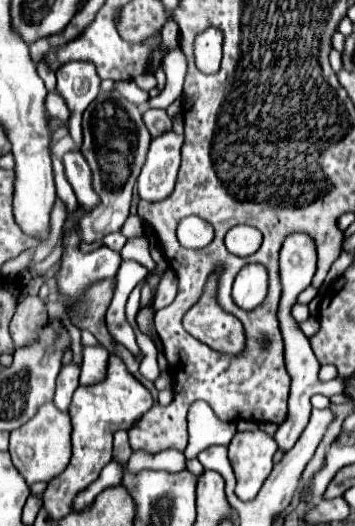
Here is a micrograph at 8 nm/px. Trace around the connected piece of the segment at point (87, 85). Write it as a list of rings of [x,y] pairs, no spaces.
[[[67,62],[57,70],[57,92],[73,112],[67,126],[77,146],[81,146],[81,114],[97,98],[99,84],[101,80],[91,62]]]

